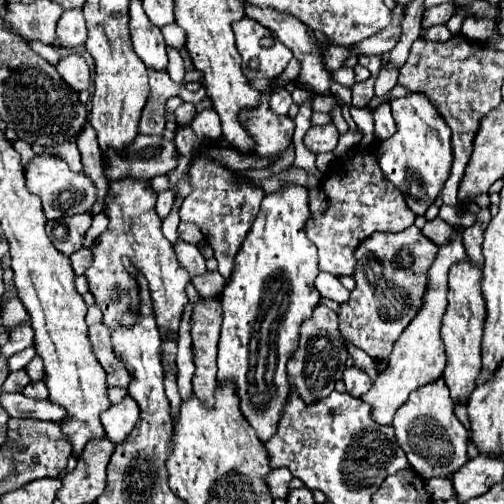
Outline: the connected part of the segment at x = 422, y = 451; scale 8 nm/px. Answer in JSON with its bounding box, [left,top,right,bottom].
[392,377,468,481]

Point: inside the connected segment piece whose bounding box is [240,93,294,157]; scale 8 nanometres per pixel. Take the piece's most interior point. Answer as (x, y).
(272, 133)

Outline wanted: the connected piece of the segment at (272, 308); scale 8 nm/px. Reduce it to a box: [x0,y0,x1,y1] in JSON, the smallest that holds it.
[218,185,320,443]

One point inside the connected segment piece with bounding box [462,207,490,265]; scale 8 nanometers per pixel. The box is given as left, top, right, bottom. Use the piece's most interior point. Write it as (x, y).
(472, 238)

